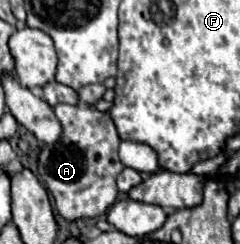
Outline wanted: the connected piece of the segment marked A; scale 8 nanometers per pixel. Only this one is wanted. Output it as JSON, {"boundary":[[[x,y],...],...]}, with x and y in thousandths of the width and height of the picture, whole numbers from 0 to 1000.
{"boundary":[[[233,430],[233,488],[258,512],[258,553],[217,594],[167,594],[158,709],[225,807],[225,840],[275,906],[408,889],[492,807],[483,725],[517,693],[492,643],[500,561],[450,463],[342,430]]]}

